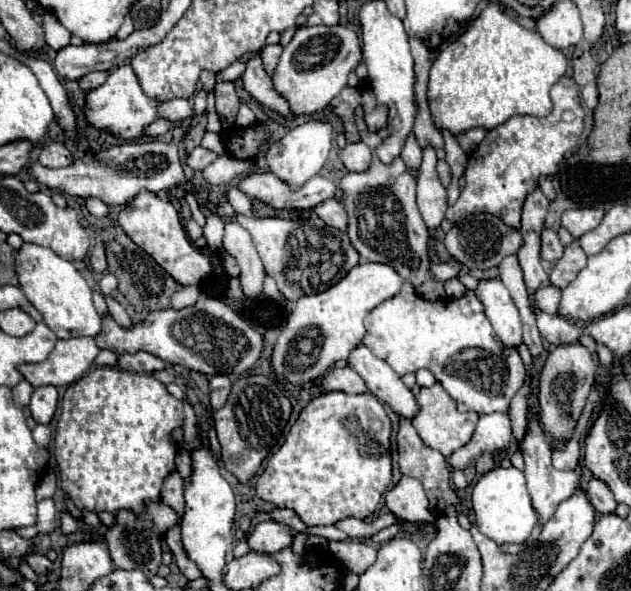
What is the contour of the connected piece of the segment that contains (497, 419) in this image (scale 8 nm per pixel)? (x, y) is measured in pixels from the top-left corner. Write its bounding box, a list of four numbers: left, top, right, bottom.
[449,412,511,468]

